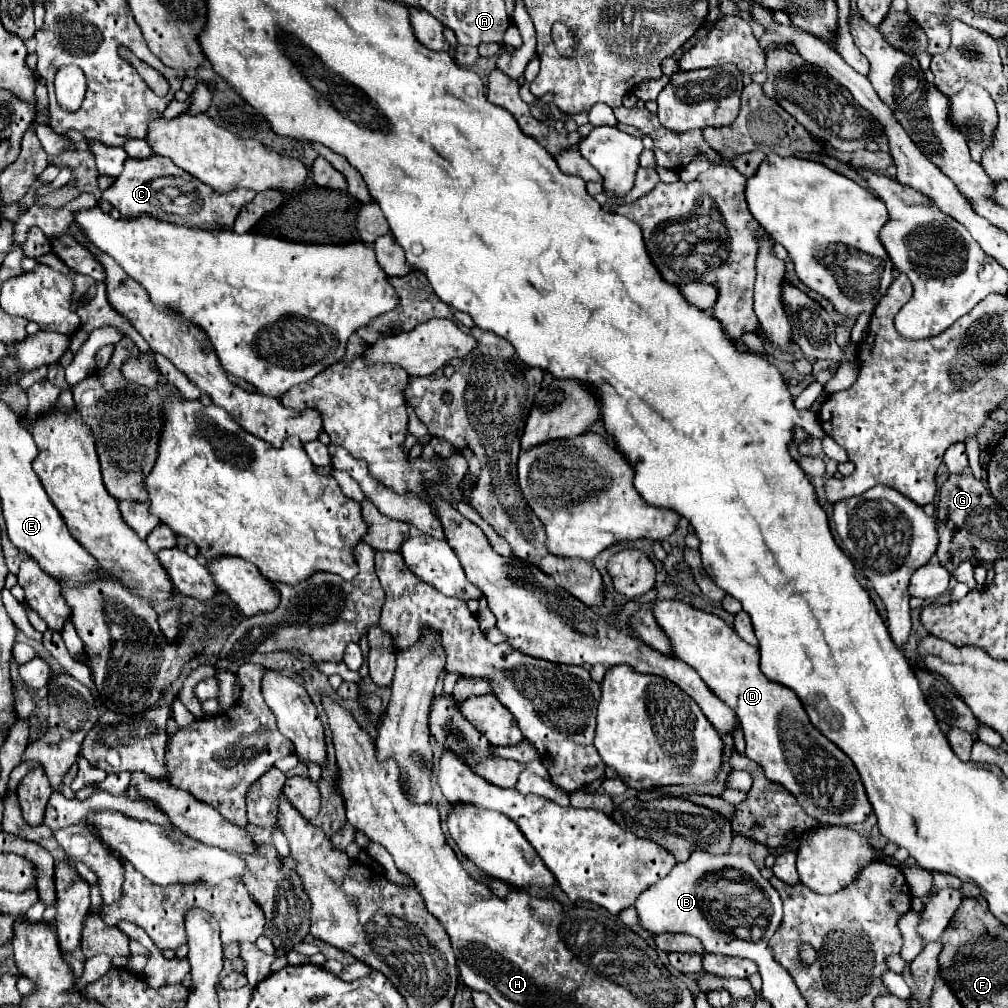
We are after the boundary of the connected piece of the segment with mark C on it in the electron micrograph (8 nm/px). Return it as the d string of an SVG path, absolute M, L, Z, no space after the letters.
M152 154L146 160L126 158L122 174L114 180L110 188L102 192L102 198L108 200L114 208L120 210L124 218L134 216L154 216L158 220L192 226L192 228L232 228L242 206L250 204L256 192L248 188L234 188L234 192L216 194L214 188L194 180L186 170L178 168L172 160Z

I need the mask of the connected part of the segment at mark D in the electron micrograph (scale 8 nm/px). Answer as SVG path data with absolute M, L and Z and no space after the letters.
M656 600L652 606L652 614L658 620L658 626L662 628L664 636L670 640L674 656L686 662L688 666L692 666L700 674L700 678L708 684L708 688L724 704L736 710L746 738L746 756L754 760L758 766L762 766L770 780L790 790L798 798L800 806L806 810L808 816L816 818L820 824L836 824L836 826L860 824L868 818L872 806L868 802L860 774L854 768L852 760L836 744L826 740L826 736L822 736L814 728L814 724L810 724L810 718L806 716L806 710L802 708L802 702L798 700L796 692L790 692L790 688L782 684L774 684L772 680L766 680L766 676L758 666L760 652L756 646L746 644L722 618L706 614L682 600Z

